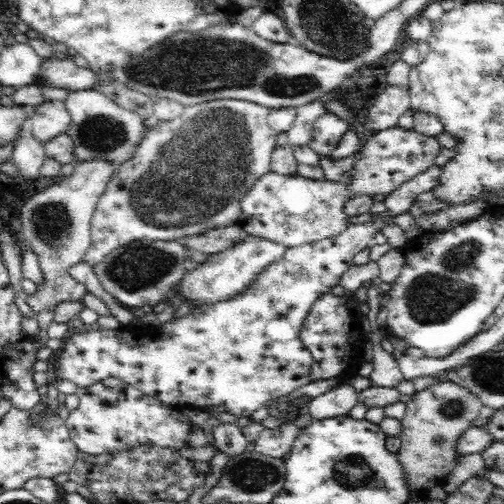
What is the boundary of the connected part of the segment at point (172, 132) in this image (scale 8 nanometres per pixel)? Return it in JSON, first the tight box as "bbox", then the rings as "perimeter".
{"bbox":[83,99,279,267],"perimeter":[[[216,99],[210,102],[198,103],[192,106],[184,107],[180,116],[169,120],[168,122],[152,122],[148,130],[143,135],[134,156],[129,161],[124,162],[116,168],[114,174],[108,179],[104,192],[97,200],[94,214],[91,220],[90,232],[91,241],[83,261],[90,267],[98,264],[109,252],[116,250],[116,247],[126,246],[136,240],[149,240],[150,242],[158,241],[176,241],[177,238],[196,234],[200,231],[226,228],[235,226],[241,217],[240,200],[244,194],[252,188],[252,185],[269,170],[271,152],[277,147],[277,136],[279,133],[274,131],[269,125],[270,109],[260,106],[255,102],[248,102],[238,99]]]}

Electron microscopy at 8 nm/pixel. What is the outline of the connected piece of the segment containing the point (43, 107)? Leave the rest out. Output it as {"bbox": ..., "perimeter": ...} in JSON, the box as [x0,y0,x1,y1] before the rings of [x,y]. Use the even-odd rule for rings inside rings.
{"bbox":[28,100,70,144],"perimeter":[[[44,100],[37,105],[28,122],[32,133],[44,144],[56,134],[64,132],[70,117],[62,101]]]}

